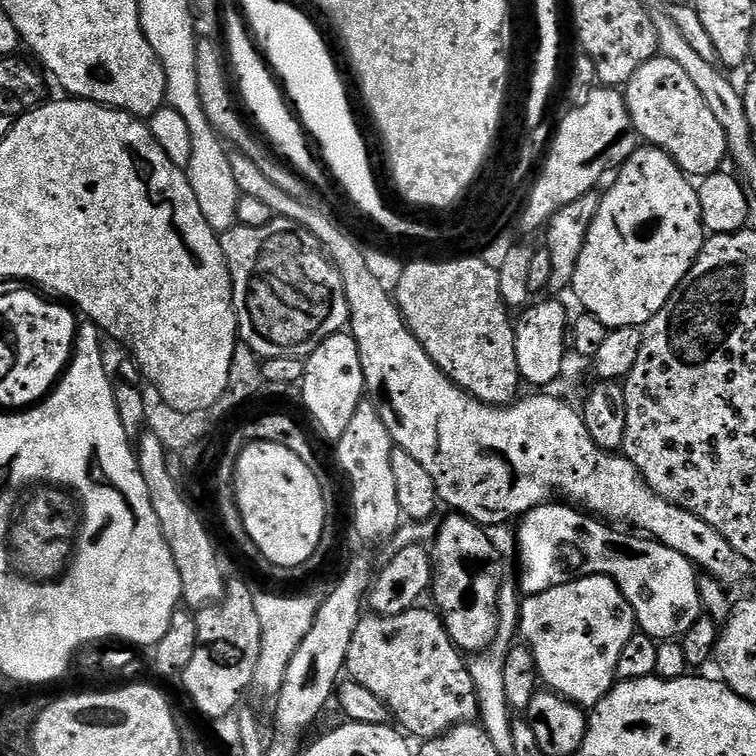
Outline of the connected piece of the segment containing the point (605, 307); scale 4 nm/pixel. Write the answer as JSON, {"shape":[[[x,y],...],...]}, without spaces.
{"shape":[[[641,146],[623,164],[619,165],[616,181],[605,191],[600,198],[600,205],[594,214],[594,222],[586,234],[586,242],[582,246],[582,254],[578,254],[578,266],[574,270],[574,278],[570,289],[571,295],[576,295],[576,300],[581,304],[583,311],[590,316],[596,316],[610,330],[617,328],[640,328],[666,306],[666,302],[674,294],[674,290],[684,281],[686,274],[692,268],[692,263],[698,258],[706,239],[706,229],[702,222],[702,206],[697,185],[690,179],[688,173],[683,172],[662,149],[651,146]]]}

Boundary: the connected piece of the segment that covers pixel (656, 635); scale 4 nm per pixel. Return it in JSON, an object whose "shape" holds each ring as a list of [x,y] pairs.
{"shape":[[[564,502],[540,504],[537,508],[529,510],[519,524],[520,580],[518,579],[518,588],[521,593],[533,596],[550,590],[554,586],[562,586],[572,580],[578,580],[581,576],[611,576],[614,583],[622,590],[626,602],[630,602],[630,606],[635,610],[639,631],[645,632],[657,642],[683,637],[684,632],[690,630],[690,626],[694,626],[694,622],[702,615],[697,580],[698,569],[685,556],[678,554],[678,550],[670,550],[670,546],[659,544],[643,534],[627,536],[626,533],[616,529],[619,527],[603,519],[593,518]]]}

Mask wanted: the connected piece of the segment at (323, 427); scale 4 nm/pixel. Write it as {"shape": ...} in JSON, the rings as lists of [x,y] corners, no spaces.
{"shape":[[[341,330],[334,333],[330,338],[326,338],[323,340],[317,348],[313,352],[309,354],[309,356],[304,360],[304,379],[300,381],[298,385],[298,391],[304,395],[304,408],[306,411],[312,415],[312,420],[314,423],[320,427],[320,432],[325,436],[329,442],[335,442],[340,439],[342,434],[346,434],[346,426],[350,422],[350,418],[354,418],[354,410],[358,410],[358,406],[361,402],[363,402],[366,398],[366,385],[364,383],[364,371],[362,370],[362,358],[360,357],[360,351],[358,350],[358,342],[352,336],[351,331]]]}

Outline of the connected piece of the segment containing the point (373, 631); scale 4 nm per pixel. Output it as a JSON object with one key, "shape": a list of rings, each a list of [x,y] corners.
{"shape":[[[417,606],[393,616],[361,615],[358,628],[354,630],[354,638],[350,638],[350,654],[346,665],[347,675],[358,682],[358,686],[366,686],[366,690],[382,698],[382,702],[386,702],[392,712],[393,721],[409,737],[417,736],[420,742],[433,740],[457,724],[475,721],[480,711],[480,701],[476,699],[476,687],[472,675],[468,673],[465,657],[453,644],[439,615],[431,607],[424,607]]]}

